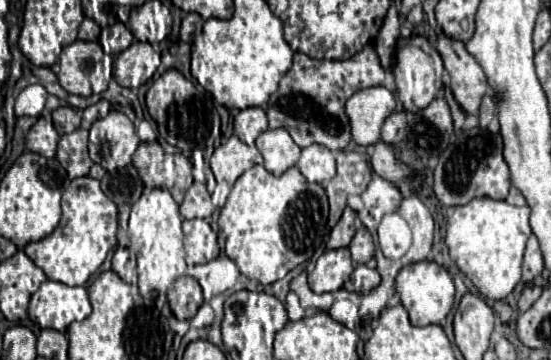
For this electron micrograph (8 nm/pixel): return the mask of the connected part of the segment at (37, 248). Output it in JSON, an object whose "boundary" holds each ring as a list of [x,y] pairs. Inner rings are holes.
{"boundary":[[[83,176],[71,180],[69,188],[63,192],[61,208],[63,218],[53,234],[43,240],[29,242],[23,252],[35,262],[35,266],[45,272],[49,280],[67,286],[83,286],[89,276],[103,264],[107,252],[117,244],[117,206],[103,194],[99,180]]]}

